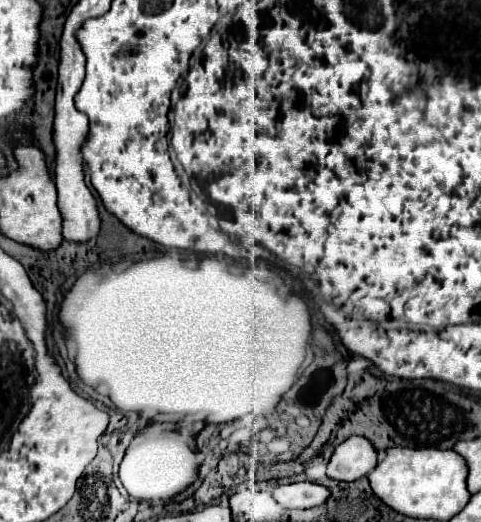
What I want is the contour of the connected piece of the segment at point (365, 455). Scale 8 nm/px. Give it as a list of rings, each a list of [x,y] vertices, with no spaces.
[[[350,437],[334,449],[328,463],[328,477],[338,481],[356,481],[376,467],[376,455],[374,445],[366,437]]]

